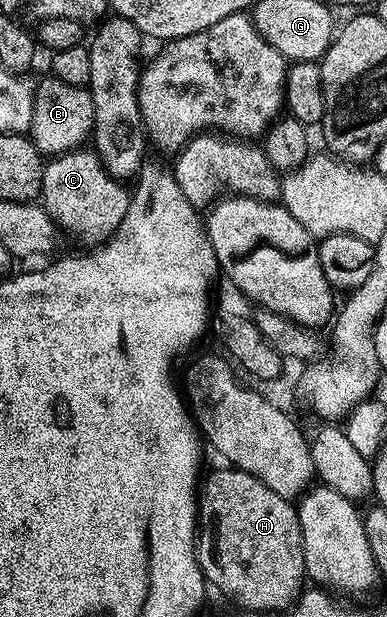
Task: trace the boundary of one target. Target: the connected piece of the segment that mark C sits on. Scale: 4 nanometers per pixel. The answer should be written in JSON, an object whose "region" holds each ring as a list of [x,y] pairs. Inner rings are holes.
{"region":[[[77,148],[64,154],[55,155],[44,166],[40,202],[41,205],[46,207],[50,217],[65,233],[67,230],[68,233],[75,234],[82,242],[102,244],[118,229],[130,207],[131,191],[129,189],[125,190],[122,186],[125,185],[107,172],[105,165],[93,149]]]}

